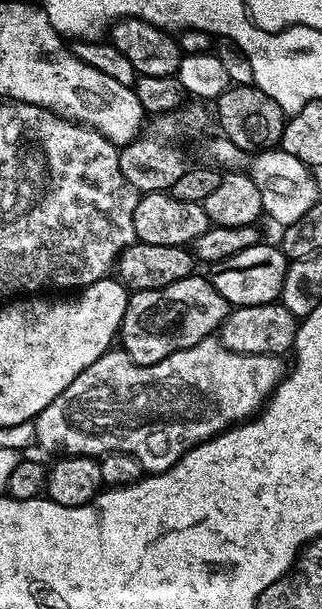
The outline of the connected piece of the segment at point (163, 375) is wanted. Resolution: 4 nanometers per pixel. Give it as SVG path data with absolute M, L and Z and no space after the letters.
M210 337L210 354L202 354L202 350L198 350L198 344L192 344L183 350L172 352L172 356L168 356L164 360L160 360L151 366L141 366L136 364L128 357L126 351L121 348L111 348L107 350L104 356L100 356L100 360L96 360L96 364L88 364L88 368L84 368L84 372L80 372L80 376L76 376L76 380L72 380L72 384L68 384L68 388L64 388L64 392L60 392L60 396L56 396L56 400L52 400L52 404L48 404L48 408L44 408L44 412L40 412L34 419L34 437L37 445L42 445L46 450L62 450L67 455L85 454L87 456L98 456L98 448L102 448L104 444L88 444L88 436L90 434L98 434L98 432L108 432L108 434L116 434L118 428L118 420L160 420L158 424L144 424L146 434L150 434L150 444L106 444L108 449L113 452L118 446L150 446L150 456L142 456L138 461L141 469L146 472L161 472L175 466L193 446L197 446L200 442L207 442L209 438L214 438L221 434L223 430L229 430L230 427L246 422L255 417L267 405L268 399L274 394L280 382L284 378L284 368L282 372L283 359L276 354L241 354L234 352L224 345L217 337Z

